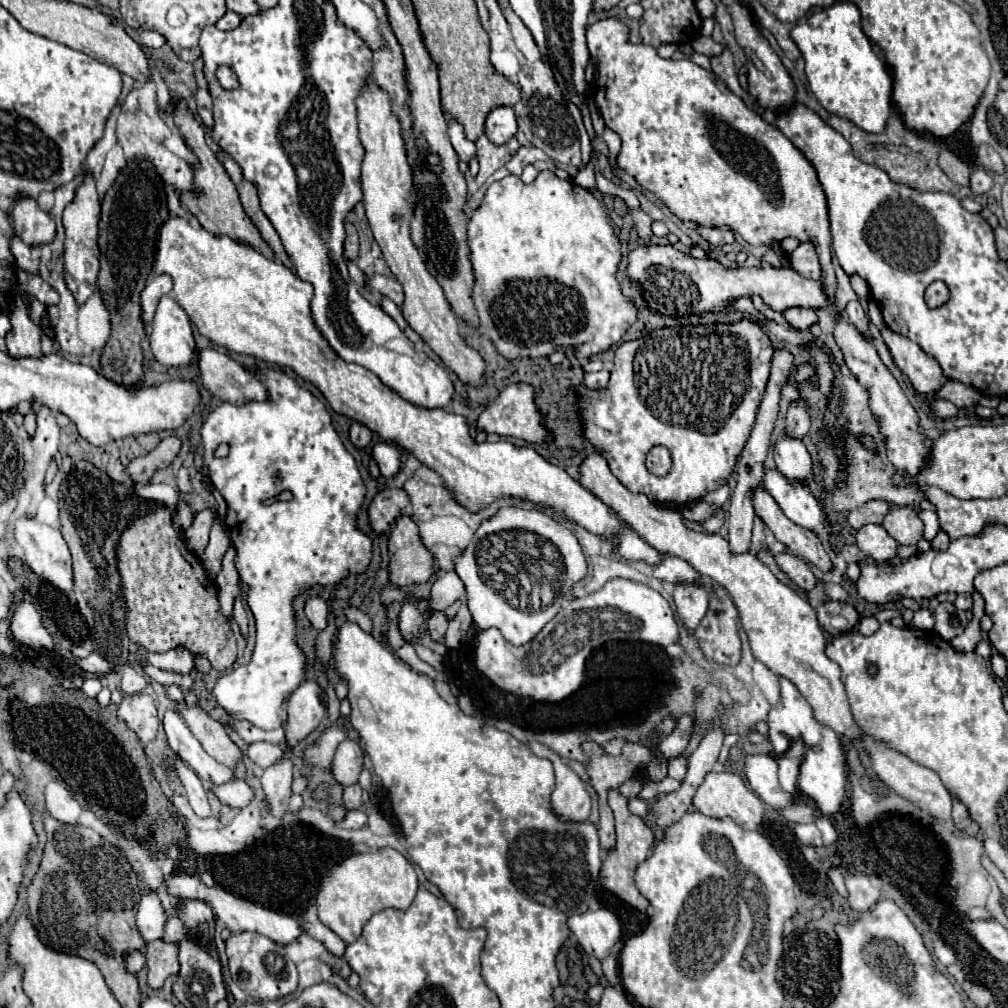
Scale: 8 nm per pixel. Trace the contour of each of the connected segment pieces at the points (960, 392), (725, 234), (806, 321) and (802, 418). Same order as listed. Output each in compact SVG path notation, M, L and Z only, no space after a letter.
M948 380L938 390L938 398L950 400L958 408L968 408L968 406L976 406L982 396L980 396L980 392L976 392L968 384L962 384L962 382L956 382L956 380Z
M700 226L698 228L700 236L704 240L708 240L710 244L716 244L716 246L722 246L722 244L732 244L735 242L735 237L732 231L726 227L711 227L706 228L706 226Z
M788 308L784 310L784 320L794 328L810 328L814 322L818 322L812 308Z
M800 398L788 406L786 434L794 436L794 438L804 438L808 428L810 428L810 408L808 408L806 400Z

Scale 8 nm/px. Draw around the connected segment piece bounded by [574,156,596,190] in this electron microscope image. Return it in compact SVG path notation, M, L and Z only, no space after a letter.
M592 156L592 158L590 158L588 168L586 168L586 170L580 170L580 172L576 174L576 178L574 178L574 182L576 182L578 186L586 188L586 190L592 190L592 188L594 188L594 170L592 170L594 162L596 162L596 158Z

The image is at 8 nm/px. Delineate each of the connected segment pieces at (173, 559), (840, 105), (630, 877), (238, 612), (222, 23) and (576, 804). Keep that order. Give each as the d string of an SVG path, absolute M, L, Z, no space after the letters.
M162 506L146 518L136 518L136 522L124 530L124 538L120 538L118 570L122 576L122 598L128 606L126 630L134 644L156 654L184 646L192 654L204 654L216 670L228 670L236 662L236 636L232 632L230 620L220 610L218 588L214 580L206 578L198 556L188 550L182 534L174 530L168 508Z
M840 2L814 12L796 24L790 36L804 56L806 78L818 102L830 114L850 120L868 134L884 132L892 112L892 78L862 32L858 8L850 2Z
M610 790L608 804L614 810L614 818L616 818L616 846L612 850L608 850L608 854L606 854L604 862L602 862L600 882L602 882L602 886L606 890L610 890L612 894L616 894L620 900L624 900L630 906L634 906L640 912L644 912L648 908L648 900L634 886L634 870L650 854L652 842L654 842L654 832L652 832L652 828L648 826L646 820L634 816L628 810L628 798L622 796L618 790Z
M238 594L236 596L236 602L234 602L234 618L236 618L236 622L240 624L240 630L242 630L242 634L246 636L246 624L248 624L248 614L246 614L246 606L244 606L244 600L242 600L242 596Z
M228 10L228 12L216 22L216 28L218 28L218 30L234 30L234 28L240 24L240 20L242 20L242 18L240 18L236 12L230 12L230 10Z
M530 740L528 746L536 756L548 758L552 762L554 770L556 770L556 788L550 796L552 812L562 822L584 822L590 814L592 798L584 790L582 780L564 764L564 760L556 752L546 748L544 744L540 744L536 740Z

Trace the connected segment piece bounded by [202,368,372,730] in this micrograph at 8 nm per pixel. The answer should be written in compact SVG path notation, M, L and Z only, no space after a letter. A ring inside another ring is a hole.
M264 370L264 372L256 372L256 376L264 382L264 386L268 388L268 396L270 396L270 400L268 402L248 402L248 404L244 404L244 406L232 406L232 404L222 404L222 406L218 406L214 412L210 412L208 414L208 418L204 420L204 426L202 426L202 442L204 442L204 462L206 462L206 466L208 466L208 476L210 476L210 480L212 480L212 484L214 484L214 488L224 496L224 500L228 502L228 514L236 514L234 518L232 516L228 516L226 518L226 530L228 530L228 534L230 534L230 540L232 540L232 544L234 544L234 548L236 548L236 568L238 568L238 574L240 574L240 578L242 578L242 582L244 584L248 584L248 586L252 586L252 590L248 590L248 598L246 598L246 602L248 602L248 606L250 606L250 610L252 610L252 614L254 614L254 618L256 618L256 630L270 630L270 638L266 638L266 636L258 636L256 638L256 648L254 648L254 656L252 656L252 660L250 660L250 664L248 666L238 666L238 668L234 668L232 672L228 672L228 674L224 674L224 678L222 680L216 680L216 686L214 686L214 690L212 690L212 698L218 702L218 706L222 706L228 714L232 714L234 718L238 718L238 720L246 720L246 722L250 722L250 724L254 724L256 728L262 728L262 730L274 730L274 726L282 726L284 722L286 722L286 700L288 700L288 696L300 686L300 682L304 680L304 672L302 672L302 668L304 668L304 654L298 650L298 646L296 646L296 642L292 640L294 638L294 632L296 632L296 624L294 624L294 618L292 618L292 598L300 592L300 590L306 590L306 588L310 588L310 586L314 586L314 584L322 584L322 586L334 586L336 582L340 582L350 570L352 572L362 572L366 566L368 566L368 562L370 562L370 556L372 556L372 542L370 542L370 538L366 536L366 534L362 534L362 532L358 532L356 530L356 514L358 514L358 508L360 508L360 504L362 504L362 500L364 500L364 484L362 484L362 478L360 478L360 472L358 472L358 468L356 468L356 462L354 462L354 458L350 456L350 452L344 448L344 444L340 442L340 438L338 438L338 434L334 432L334 428L332 428L332 420L330 420L330 414L328 414L328 410L324 408L324 404L316 398L316 396L312 396L308 390L304 390L304 388L300 388L290 376L286 376L284 372L278 372L278 370ZM222 442L226 442L226 444L230 444L230 454L226 456L226 458L216 458L214 456L214 452L216 452L216 448L222 444ZM284 490L288 490L290 494L292 494L292 500L288 500L288 502L276 502L276 496L280 494L280 492L284 492Z

